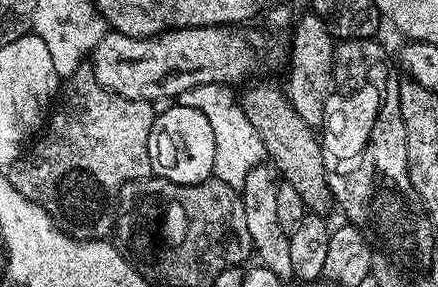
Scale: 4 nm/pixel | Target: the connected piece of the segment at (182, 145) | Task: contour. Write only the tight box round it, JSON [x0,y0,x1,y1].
[149,104,215,186]

